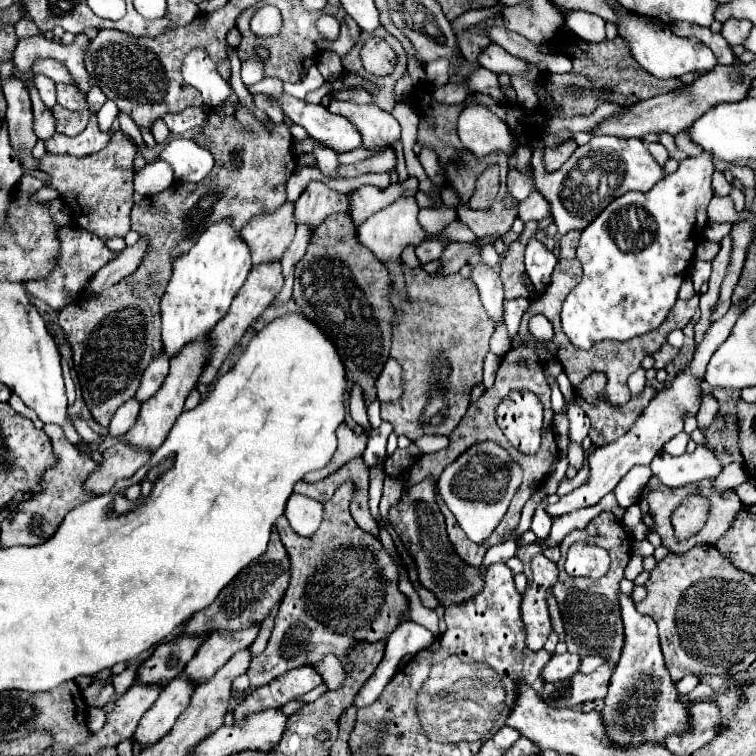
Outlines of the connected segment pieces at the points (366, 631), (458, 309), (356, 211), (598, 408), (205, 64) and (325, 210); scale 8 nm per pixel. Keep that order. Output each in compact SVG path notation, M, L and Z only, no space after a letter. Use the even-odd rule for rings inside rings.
M344 482L334 496L324 504L324 520L318 528L318 532L312 538L300 538L288 524L288 520L282 516L276 526L282 538L282 544L286 546L286 552L290 556L290 586L282 598L280 612L276 616L276 624L270 636L270 642L266 650L256 656L248 668L248 678L250 686L244 690L242 696L232 696L230 698L230 708L228 712L234 712L256 688L268 684L276 676L300 668L300 666L314 666L320 660L326 658L326 654L334 654L346 672L352 672L352 662L348 658L348 652L362 644L362 642L380 642L388 638L398 626L408 610L408 598L398 590L398 576L404 570L404 564L400 558L394 558L386 548L382 546L380 538L372 532L362 530L354 518L350 516L350 500L356 494L356 486L352 482Z
M420 266L414 270L406 270L406 280L410 294L410 304L406 306L400 306L396 286L390 286L392 306L396 308L396 334L392 338L390 356L396 358L396 362L404 370L404 396L396 402L382 404L382 420L388 420L398 436L406 434L410 440L416 440L422 434L448 436L464 418L470 406L470 388L482 382L482 366L494 328L492 324L488 324L488 316L484 312L484 306L480 304L478 288L472 280L466 280L460 274L428 274Z
M406 178L402 182L390 184L386 190L378 190L374 186L362 186L354 192L352 196L352 206L350 206L350 216L352 222L360 222L368 216L372 216L374 212L382 210L384 206L392 204L394 200L398 200L400 196L404 196L406 190L416 192L418 190L418 180L416 178Z
M590 374L584 384L580 384L580 388L576 388L576 402L584 408L584 412L588 414L592 426L590 426L590 438L594 444L598 446L604 446L604 444L610 444L612 440L620 438L624 432L628 432L628 428L634 424L636 416L640 416L640 412L648 406L648 402L652 400L652 396L656 394L654 388L650 388L646 384L646 390L640 394L640 396L632 396L628 404L622 404L622 406L614 406L614 404L608 404L606 396L604 396L604 384L606 384L606 376L604 374Z
M194 48L186 54L182 76L190 86L194 86L202 94L206 106L220 106L232 94L228 80L218 74L216 64L208 56L206 48Z
M310 182L296 200L296 222L316 228L332 212L348 212L348 200L324 182Z

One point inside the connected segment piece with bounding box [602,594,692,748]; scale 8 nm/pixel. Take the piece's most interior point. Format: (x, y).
(643, 705)

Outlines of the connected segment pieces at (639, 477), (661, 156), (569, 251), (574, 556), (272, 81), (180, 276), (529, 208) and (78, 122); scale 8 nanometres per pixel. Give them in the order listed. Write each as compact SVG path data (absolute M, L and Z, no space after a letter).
M636 466L632 468L620 482L618 486L614 488L614 494L616 494L616 500L622 508L628 508L632 506L634 502L638 502L642 490L646 488L648 480L650 480L650 468L648 466Z
M650 142L650 144L648 144L648 150L650 150L650 154L656 158L656 162L660 162L660 164L666 164L668 158L670 158L668 150L666 150L660 142Z
M568 232L560 240L560 260L572 260L572 258L576 258L578 238L580 238L580 232Z
M576 542L568 550L566 572L570 576L598 579L604 576L604 572L608 572L608 566L610 566L610 556L600 546Z
M264 78L262 82L252 84L248 90L252 94L254 92L264 92L264 94L270 94L270 96L276 96L276 94L280 96L280 94L284 94L284 84L282 84L280 78Z
M220 220L204 228L186 256L174 260L174 274L160 302L162 342L168 356L176 356L184 344L210 332L228 312L236 292L252 270L252 254L230 220Z
M534 188L532 196L528 196L518 205L518 218L522 222L530 222L530 220L540 222L540 220L548 218L550 214L552 214L552 206L548 204L548 200L544 200L544 196L540 194L538 188Z
M56 104L52 108L54 116L56 116L56 132L68 134L68 136L76 136L78 132L82 132L90 120L90 112L70 112L66 108L62 108L60 104Z

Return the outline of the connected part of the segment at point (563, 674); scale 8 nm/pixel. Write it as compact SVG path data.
M554 654L552 660L548 662L548 666L544 668L544 680L546 682L558 682L558 680L566 680L566 678L572 678L578 670L580 670L580 662L582 662L582 656L578 654Z

